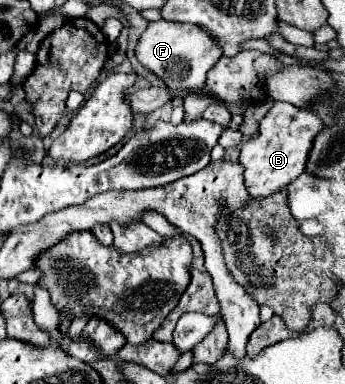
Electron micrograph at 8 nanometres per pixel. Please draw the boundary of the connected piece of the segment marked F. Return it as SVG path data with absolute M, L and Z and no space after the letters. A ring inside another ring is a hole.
M163 19L149 23L135 47L135 57L145 69L155 73L165 83L167 89L183 91L183 107L187 113L187 121L199 119L201 113L211 105L209 97L201 97L201 87L207 71L219 61L221 55L223 53L219 53L215 41L211 41L211 37L203 33L203 29L199 29L197 25L173 23Z

